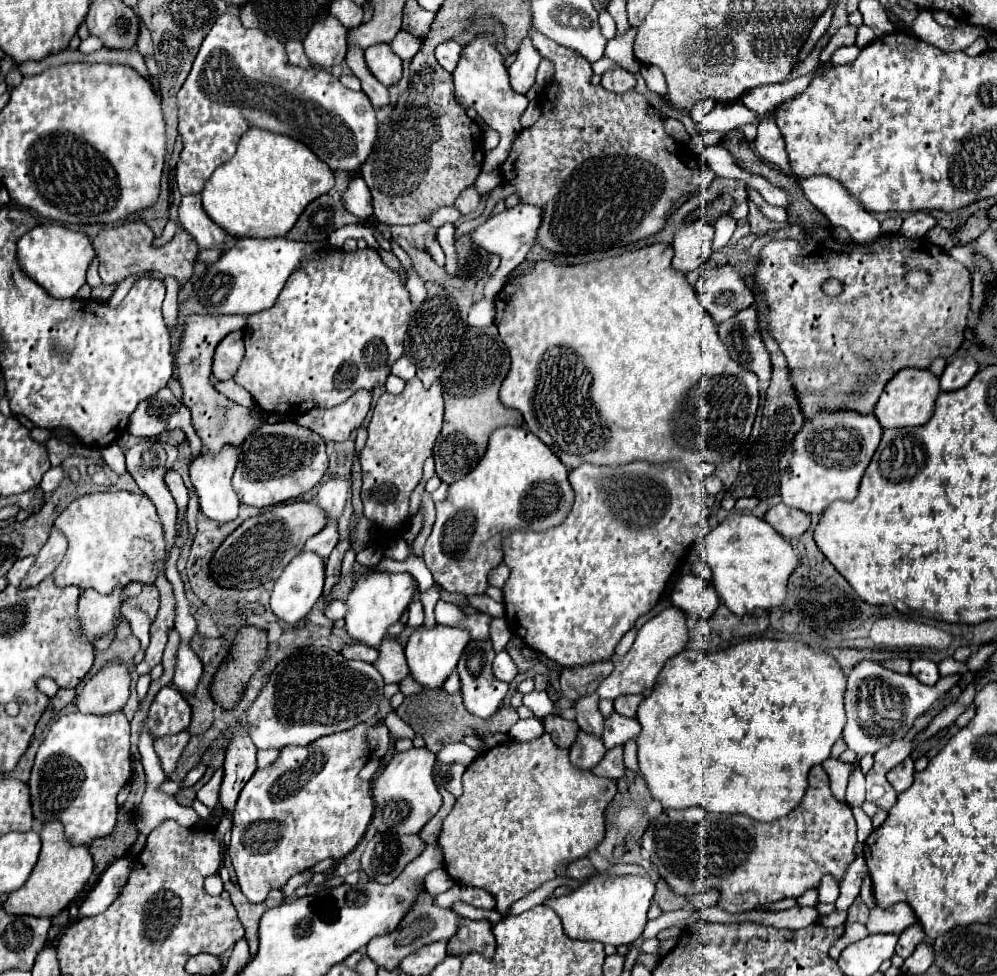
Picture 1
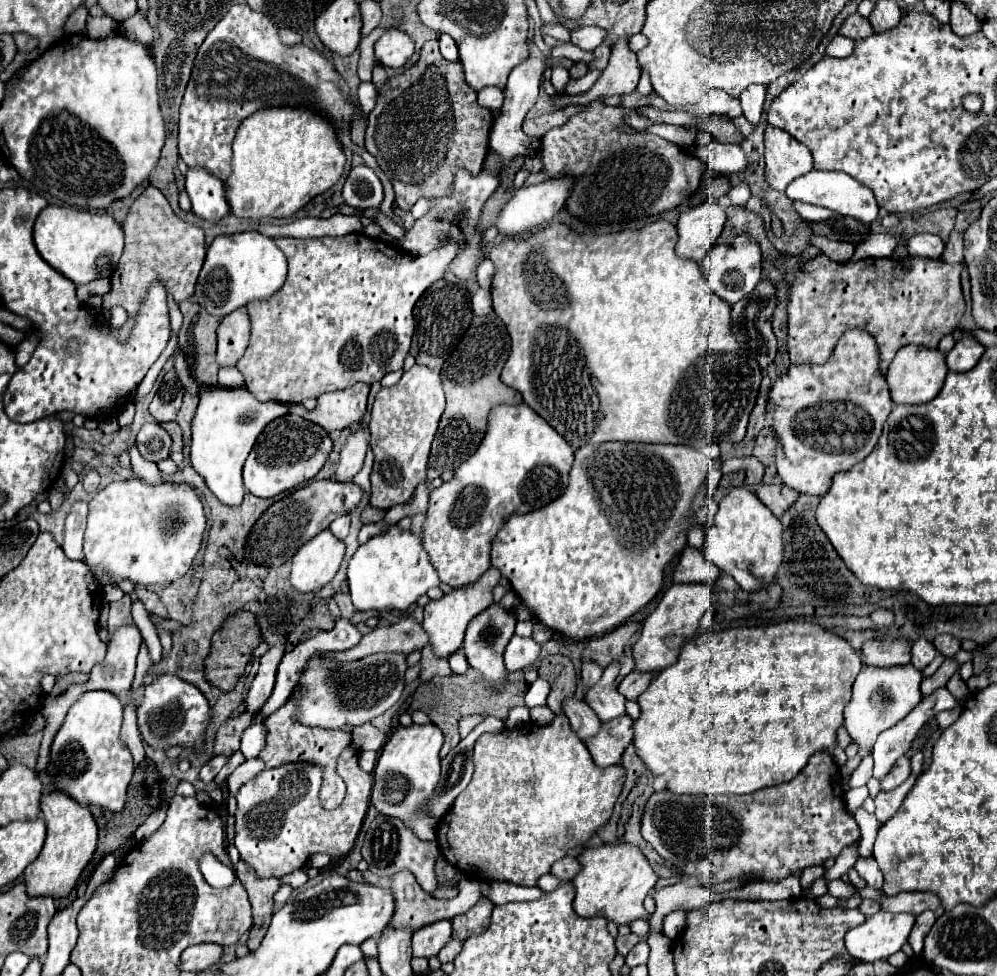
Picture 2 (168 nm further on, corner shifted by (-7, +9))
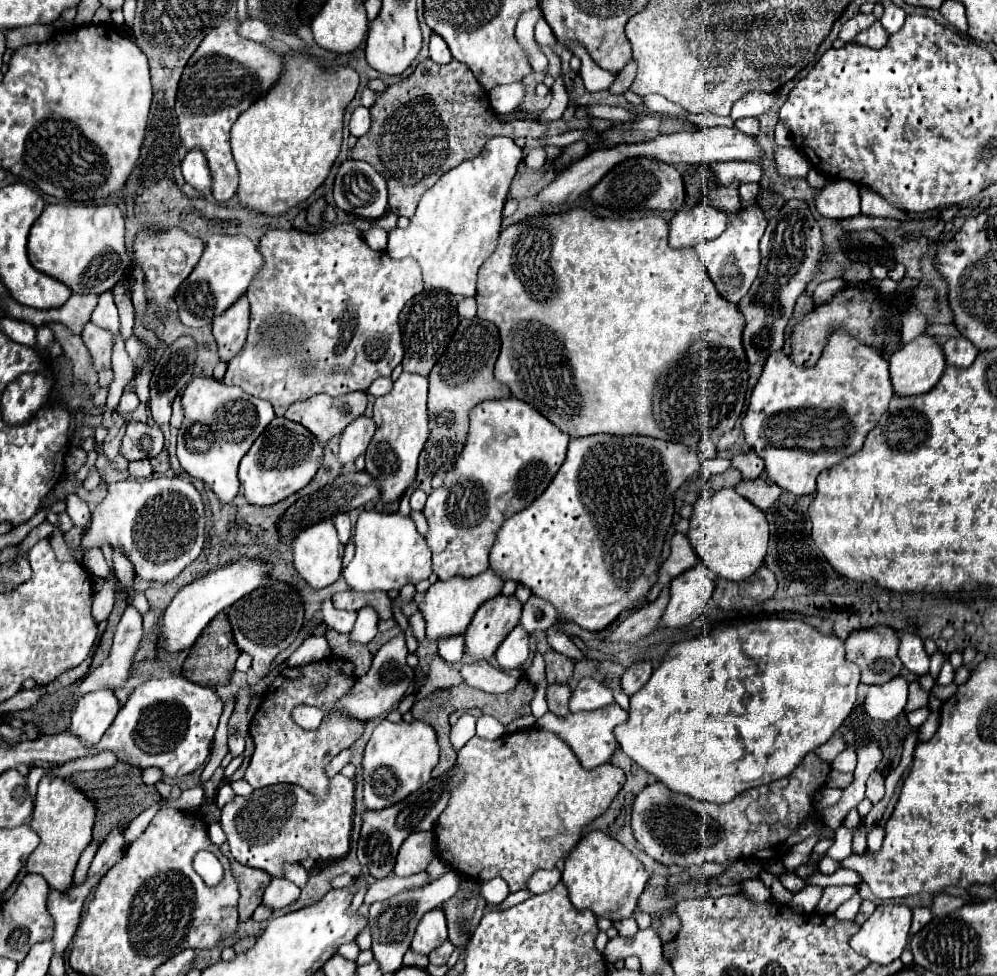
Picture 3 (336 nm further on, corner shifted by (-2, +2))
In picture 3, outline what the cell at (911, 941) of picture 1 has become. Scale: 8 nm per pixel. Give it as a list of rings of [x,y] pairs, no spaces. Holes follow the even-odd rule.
[[[915,907],[913,909],[913,923],[911,923],[911,935],[915,935],[921,927],[925,927],[931,919],[931,909],[929,907]]]

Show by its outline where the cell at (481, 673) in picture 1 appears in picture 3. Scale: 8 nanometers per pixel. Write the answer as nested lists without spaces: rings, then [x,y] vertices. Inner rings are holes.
[[[515,595],[485,601],[465,631],[465,651],[475,659],[491,659],[509,631],[519,623],[523,605]]]

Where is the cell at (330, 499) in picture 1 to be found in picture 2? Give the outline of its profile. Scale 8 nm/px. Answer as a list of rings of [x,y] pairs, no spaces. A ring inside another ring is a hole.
[[[362,428],[348,438],[340,452],[340,464],[334,474],[336,482],[352,482],[352,478],[360,472],[364,464],[364,454],[368,450],[368,438],[370,438],[368,428]]]

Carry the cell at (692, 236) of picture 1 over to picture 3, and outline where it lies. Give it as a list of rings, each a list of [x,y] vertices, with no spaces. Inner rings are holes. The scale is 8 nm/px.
[[[699,203],[691,211],[677,211],[669,221],[669,245],[673,249],[697,247],[715,239],[725,231],[727,217],[725,211],[709,203]]]

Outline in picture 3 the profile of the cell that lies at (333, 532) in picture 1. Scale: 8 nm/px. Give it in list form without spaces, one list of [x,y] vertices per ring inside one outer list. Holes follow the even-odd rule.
[[[339,513],[333,521],[335,521],[335,527],[337,527],[339,539],[343,543],[347,543],[351,539],[351,521],[349,521],[349,515],[347,513]]]

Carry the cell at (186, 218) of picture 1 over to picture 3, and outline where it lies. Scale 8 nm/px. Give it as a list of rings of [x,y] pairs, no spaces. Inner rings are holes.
[[[201,149],[187,151],[185,159],[181,161],[181,171],[189,185],[199,189],[203,195],[207,195],[207,191],[211,189],[211,173],[207,167],[205,153]]]

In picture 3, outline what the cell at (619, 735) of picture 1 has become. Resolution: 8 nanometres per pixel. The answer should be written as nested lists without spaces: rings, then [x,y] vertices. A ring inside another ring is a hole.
[[[585,677],[579,681],[579,685],[573,689],[569,699],[569,711],[593,711],[601,709],[605,705],[613,703],[611,689],[607,689],[603,683],[593,681],[591,677]]]

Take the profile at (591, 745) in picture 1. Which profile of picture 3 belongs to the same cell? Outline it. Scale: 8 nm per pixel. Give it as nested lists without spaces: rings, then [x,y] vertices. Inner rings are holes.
[[[553,683],[553,685],[547,685],[547,691],[545,691],[545,699],[547,699],[547,705],[549,705],[549,711],[559,715],[559,717],[565,717],[569,715],[569,697],[571,697],[571,689],[567,683],[559,685],[559,683]]]

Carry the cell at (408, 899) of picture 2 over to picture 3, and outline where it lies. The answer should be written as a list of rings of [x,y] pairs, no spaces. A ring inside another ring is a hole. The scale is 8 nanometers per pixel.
[[[413,833],[401,845],[393,873],[397,877],[421,873],[435,855],[437,855],[437,851],[435,851],[433,833]]]

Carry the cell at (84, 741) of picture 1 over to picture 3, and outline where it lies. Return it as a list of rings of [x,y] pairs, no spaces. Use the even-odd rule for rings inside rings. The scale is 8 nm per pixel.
[[[99,689],[83,695],[71,717],[69,733],[81,737],[85,745],[99,743],[101,735],[113,723],[119,711],[119,701],[111,689]]]

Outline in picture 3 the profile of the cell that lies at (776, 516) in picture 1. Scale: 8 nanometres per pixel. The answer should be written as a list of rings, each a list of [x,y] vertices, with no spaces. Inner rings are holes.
[[[761,477],[743,479],[735,485],[735,491],[749,499],[753,505],[757,505],[761,511],[767,511],[767,507],[771,507],[777,501],[777,495],[781,495],[781,489],[775,483],[765,481]]]

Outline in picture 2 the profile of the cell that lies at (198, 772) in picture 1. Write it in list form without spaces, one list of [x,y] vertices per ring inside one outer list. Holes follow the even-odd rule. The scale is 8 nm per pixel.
[[[244,712],[238,718],[226,720],[216,732],[212,754],[214,756],[230,756],[230,754],[234,754],[238,750],[238,746],[240,746],[240,736],[246,730],[246,726],[250,726],[250,724],[254,724],[258,720],[262,720],[260,712],[256,716],[250,716],[250,714]]]

